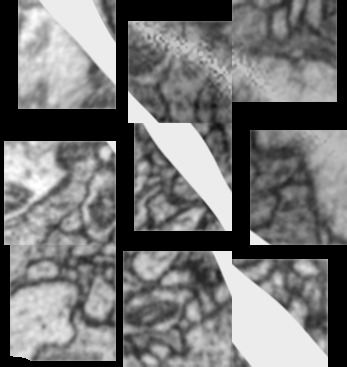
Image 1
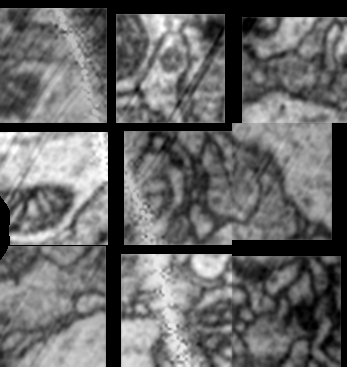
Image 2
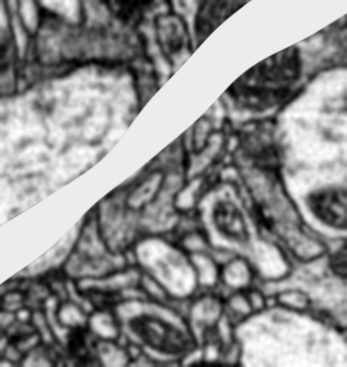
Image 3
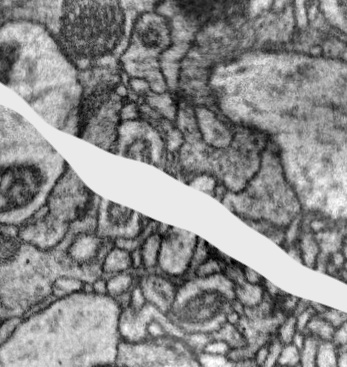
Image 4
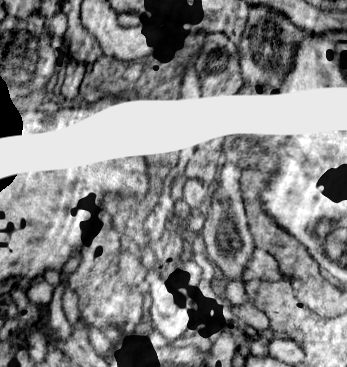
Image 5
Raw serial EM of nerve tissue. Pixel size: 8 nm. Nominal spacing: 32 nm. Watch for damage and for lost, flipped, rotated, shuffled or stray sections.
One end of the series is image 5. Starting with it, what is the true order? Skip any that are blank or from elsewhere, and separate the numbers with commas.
5, 1, 2, 4, 3

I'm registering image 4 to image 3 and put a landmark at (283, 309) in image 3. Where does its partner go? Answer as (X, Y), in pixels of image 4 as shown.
(74, 293)

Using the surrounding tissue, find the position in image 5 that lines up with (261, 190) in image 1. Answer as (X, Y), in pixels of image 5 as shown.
(133, 241)

